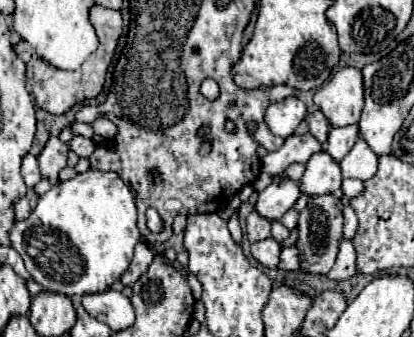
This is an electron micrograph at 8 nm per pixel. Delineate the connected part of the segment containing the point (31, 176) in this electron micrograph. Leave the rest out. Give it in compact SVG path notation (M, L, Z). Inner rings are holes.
M27 154L23 158L23 164L21 164L21 176L27 184L27 188L33 188L39 180L41 180L41 174L39 174L39 164L37 164L37 158Z

